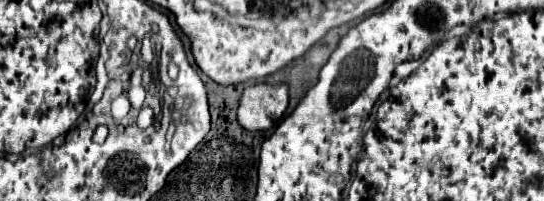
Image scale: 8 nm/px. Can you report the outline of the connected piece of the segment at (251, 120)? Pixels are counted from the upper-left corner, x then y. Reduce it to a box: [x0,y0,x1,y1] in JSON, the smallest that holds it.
[237,85,287,131]

